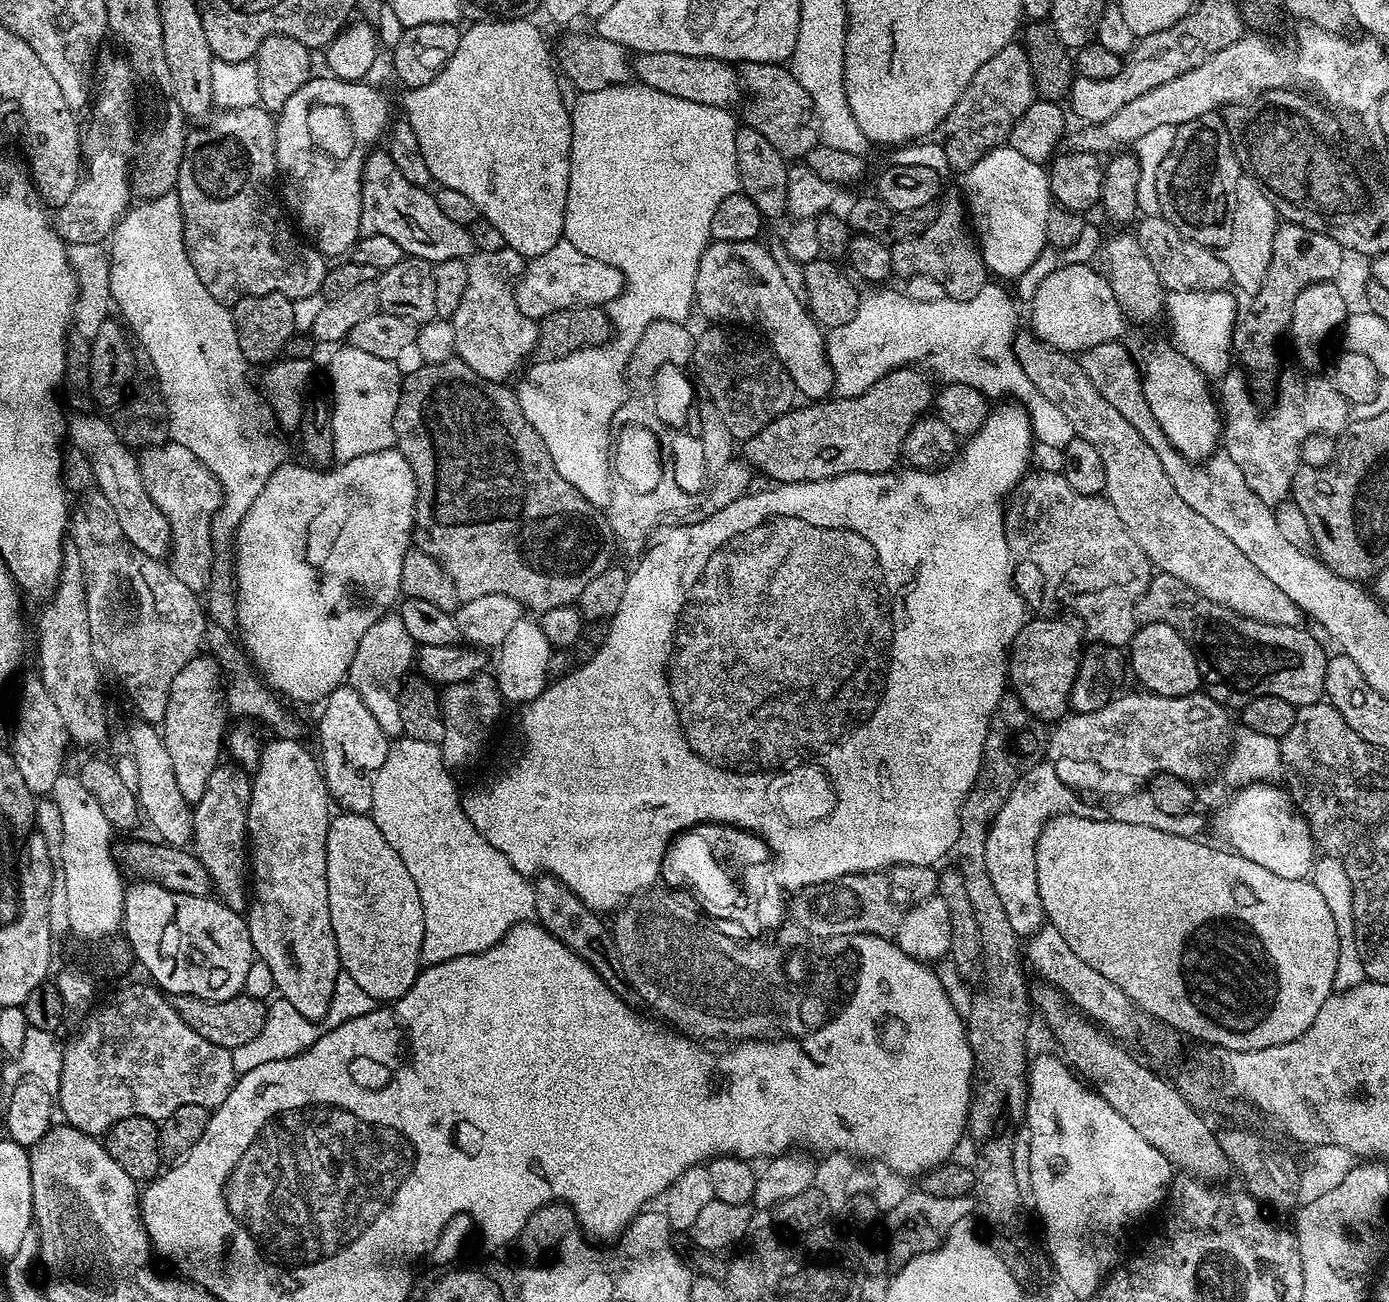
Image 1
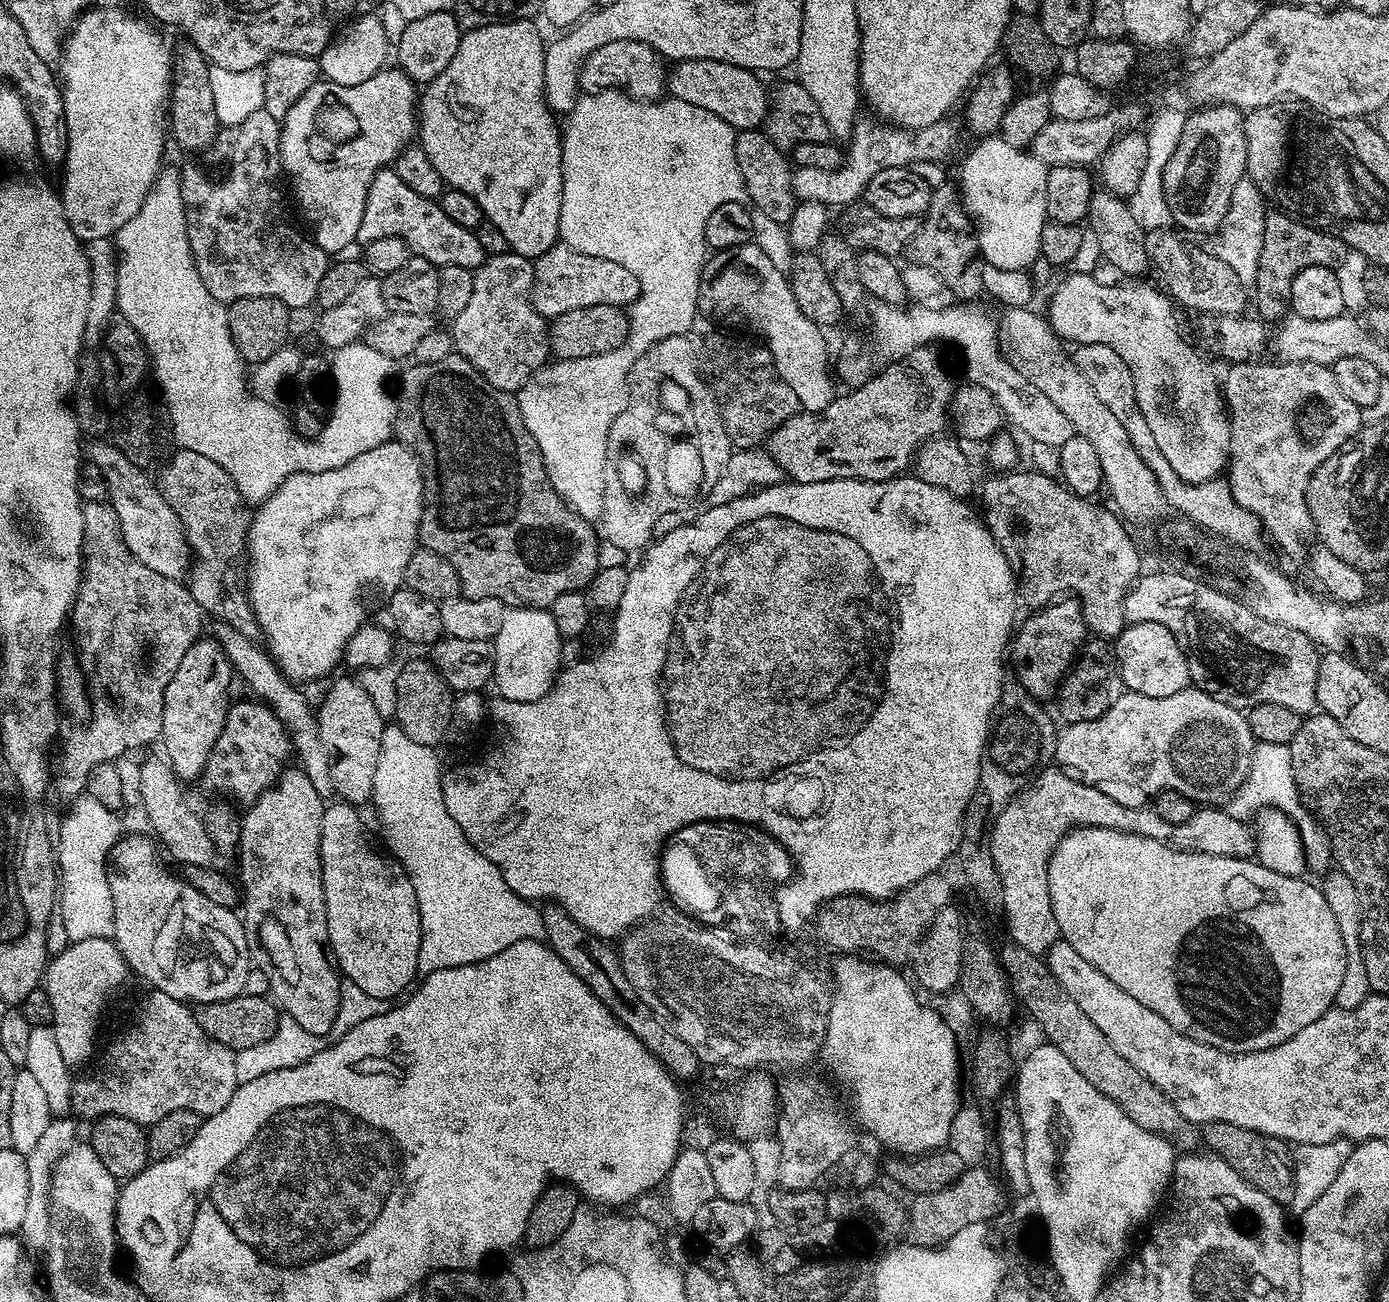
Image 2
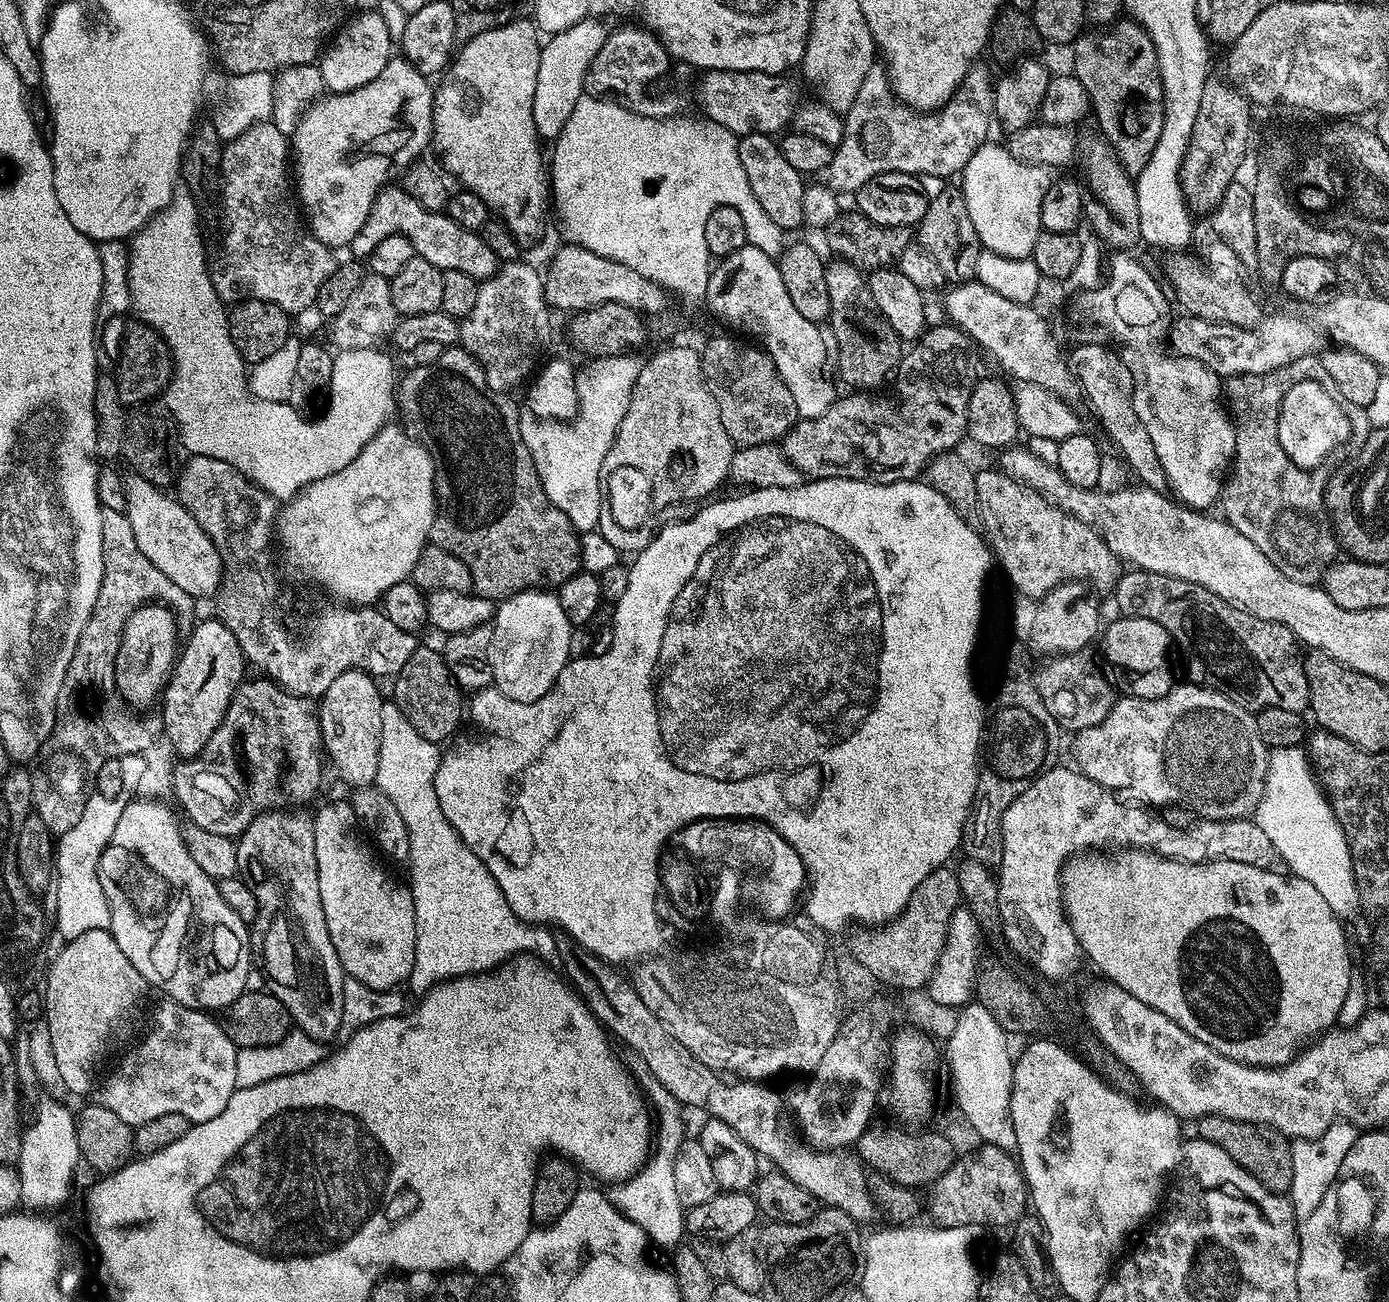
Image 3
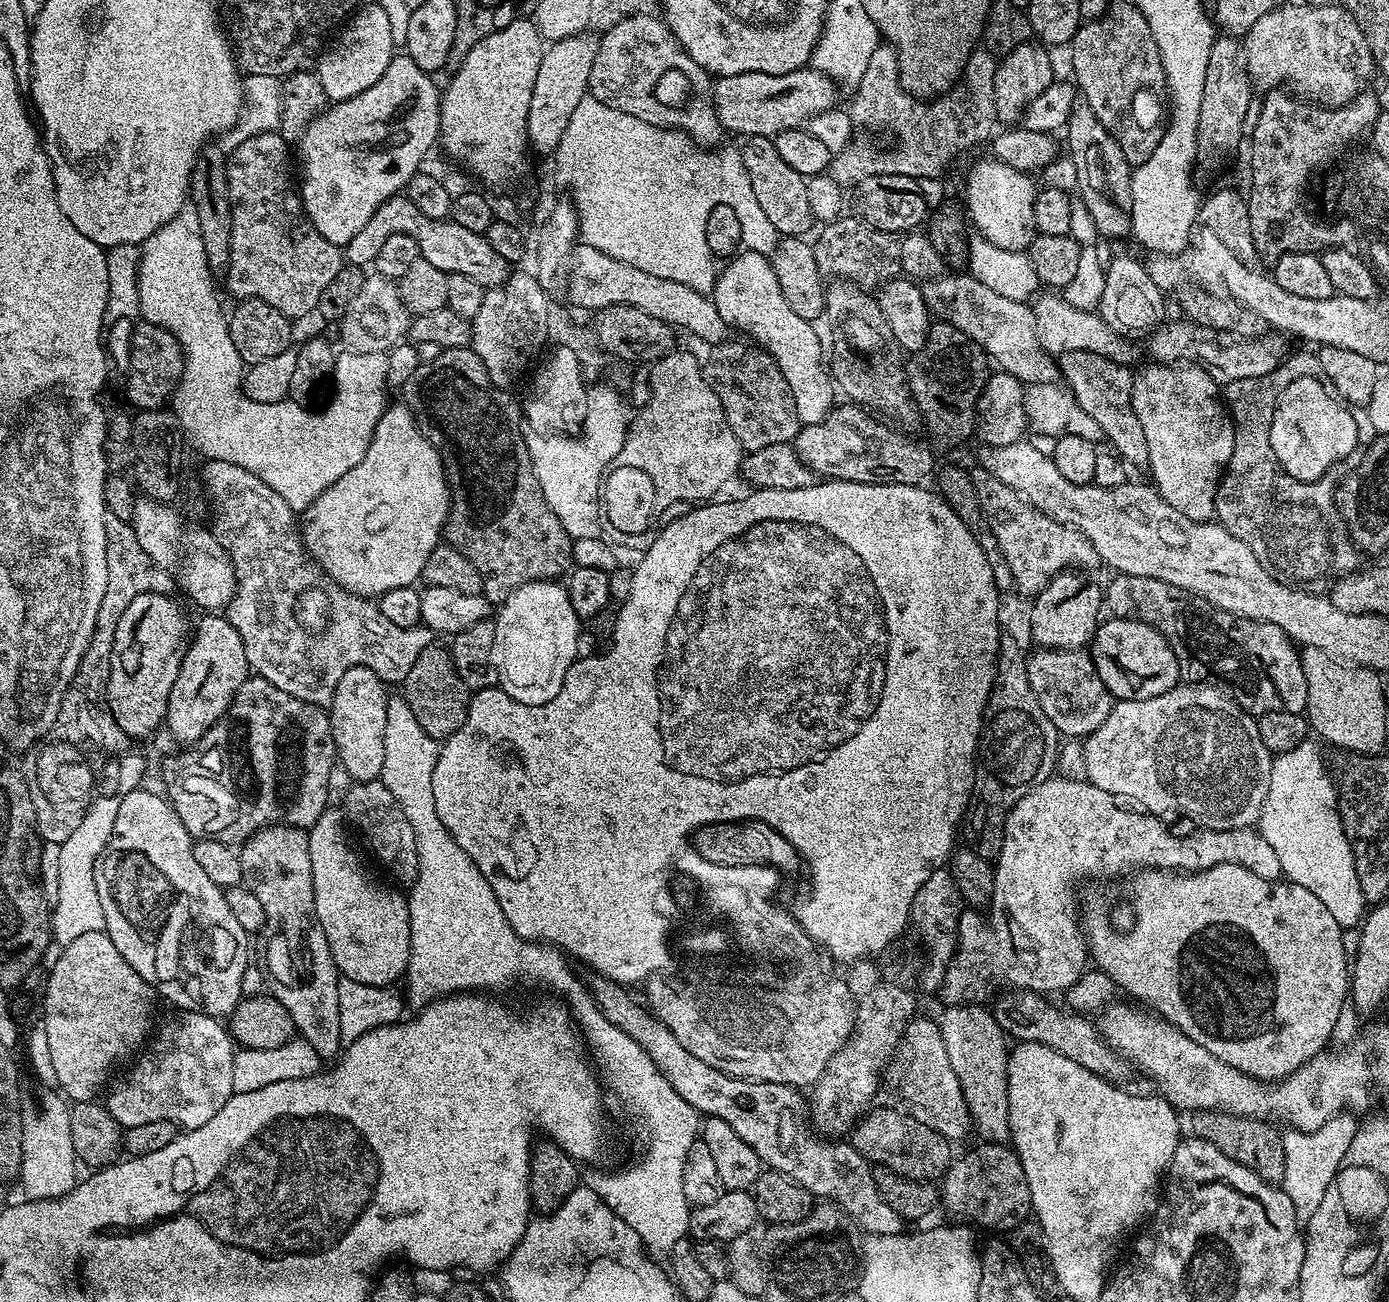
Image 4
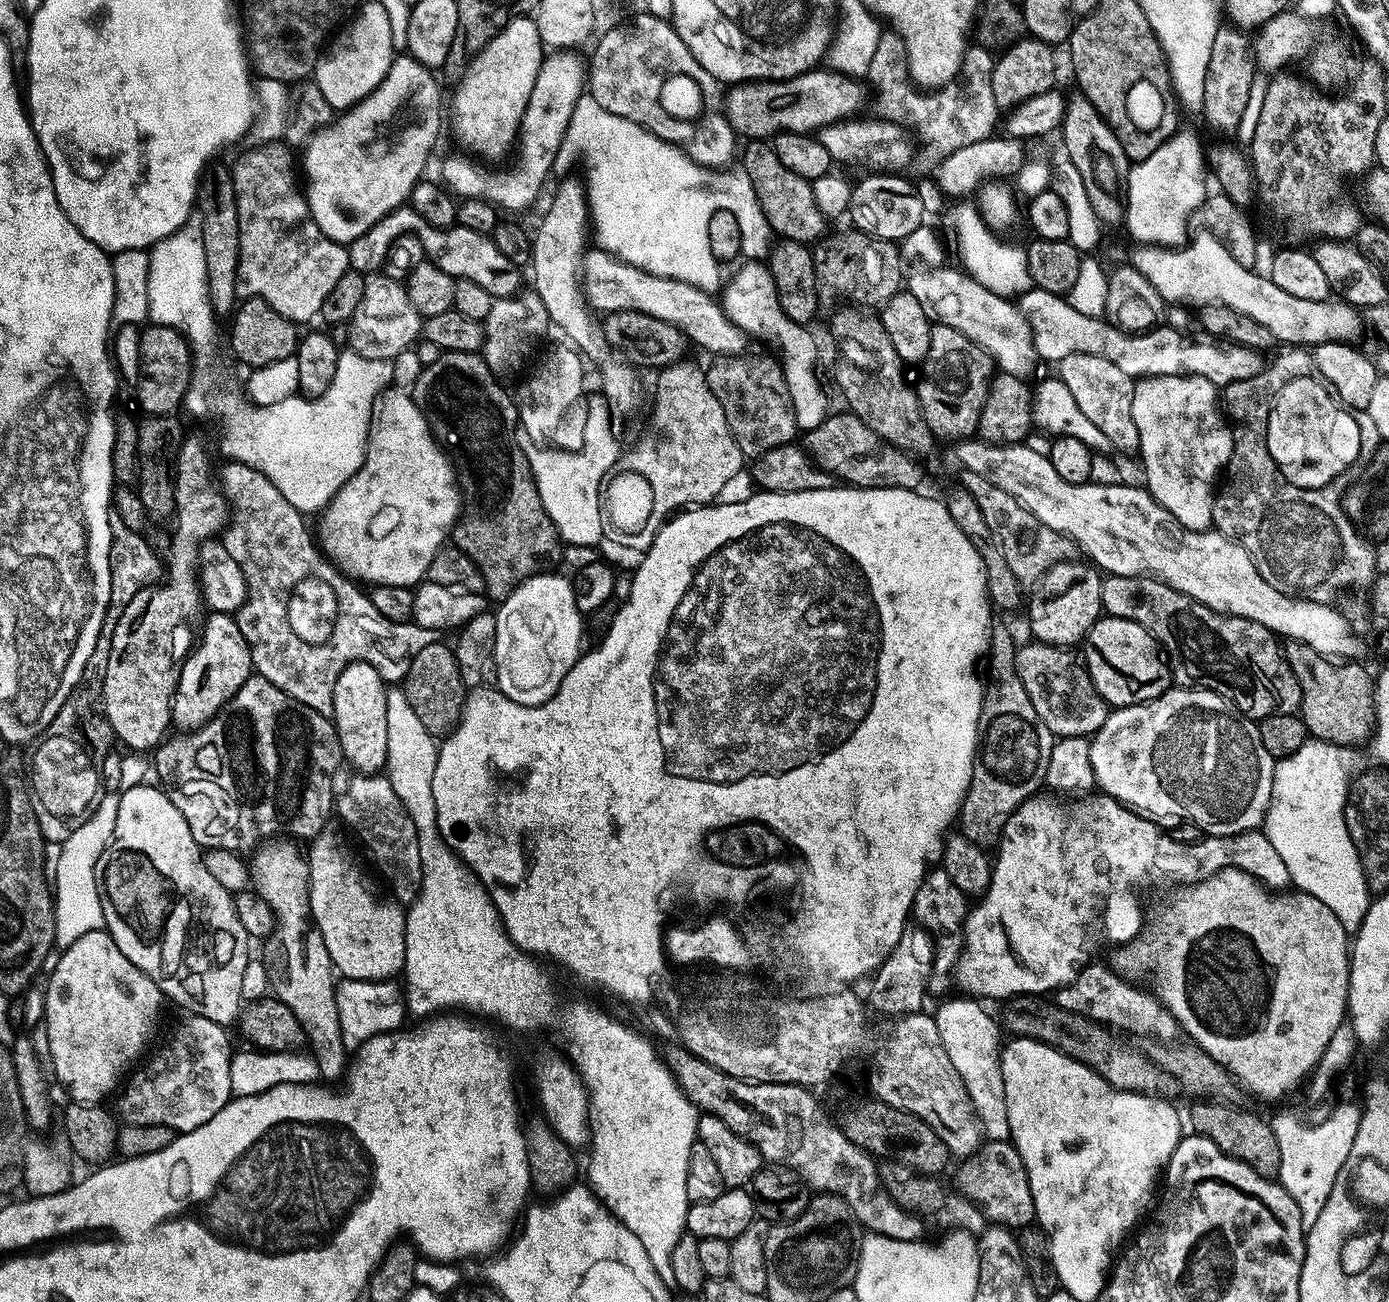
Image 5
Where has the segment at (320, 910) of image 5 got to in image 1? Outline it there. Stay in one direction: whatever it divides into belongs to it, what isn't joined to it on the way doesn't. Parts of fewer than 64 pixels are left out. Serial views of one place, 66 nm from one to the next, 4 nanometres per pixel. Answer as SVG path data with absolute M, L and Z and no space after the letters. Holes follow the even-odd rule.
M341 811L331 817L326 838L326 882L330 894L330 922L340 955L340 967L348 973L370 998L391 1002L402 998L412 989L422 971L424 911L418 886L406 870L406 862L398 858L394 846L382 838L382 830L371 815Z

